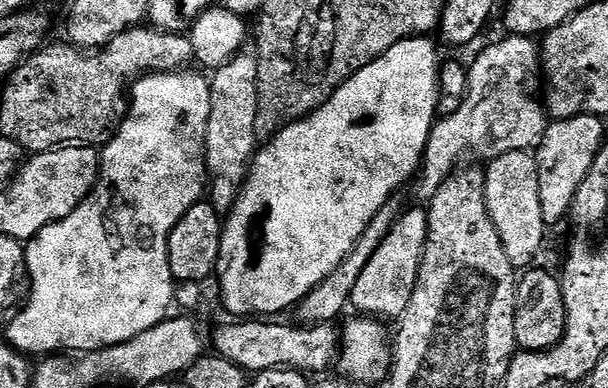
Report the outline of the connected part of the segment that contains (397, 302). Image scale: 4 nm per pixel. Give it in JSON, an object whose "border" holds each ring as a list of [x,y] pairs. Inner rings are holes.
{"border":[[[423,207],[412,208],[400,213],[396,224],[386,234],[382,246],[374,250],[374,258],[366,262],[366,270],[362,270],[358,282],[354,282],[354,290],[350,301],[357,313],[368,318],[385,318],[403,316],[410,306],[410,298],[414,294],[414,286],[418,282],[420,263],[424,257],[424,247],[428,241],[428,213]]]}

